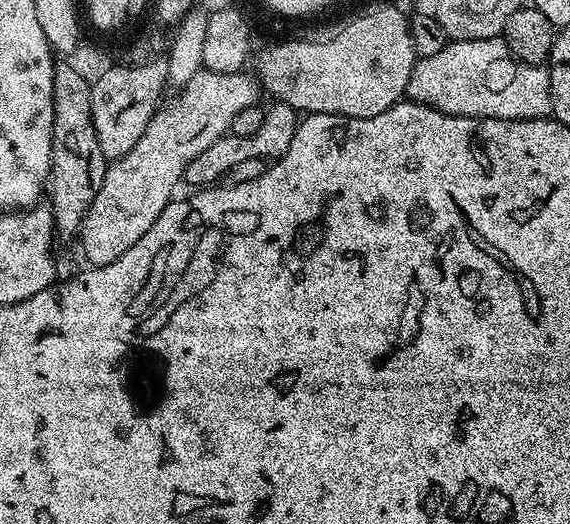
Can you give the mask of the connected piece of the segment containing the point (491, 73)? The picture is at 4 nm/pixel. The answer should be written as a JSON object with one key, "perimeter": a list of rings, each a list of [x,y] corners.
{"perimeter":[[[505,38],[459,39],[447,42],[440,53],[427,59],[419,58],[412,69],[406,95],[415,103],[427,103],[449,115],[477,119],[544,119],[552,112],[550,72],[545,66],[519,63],[506,48]]]}

